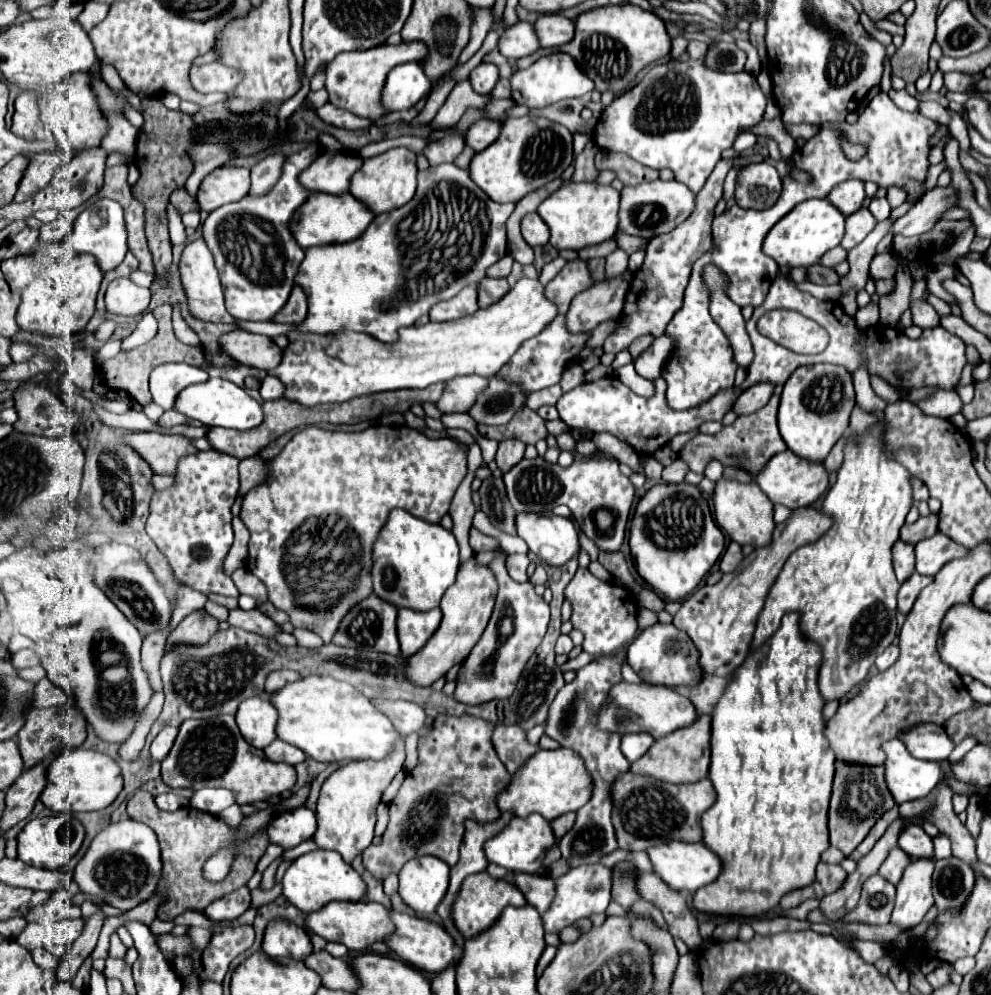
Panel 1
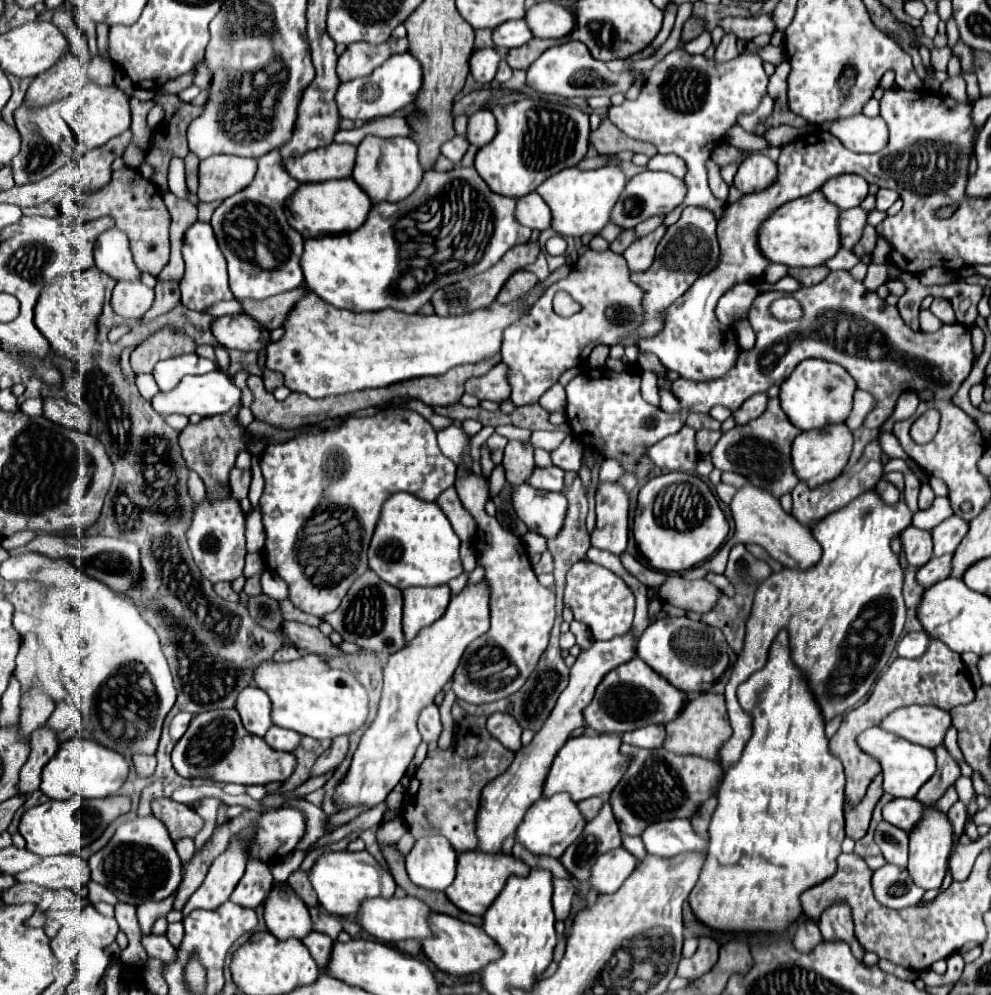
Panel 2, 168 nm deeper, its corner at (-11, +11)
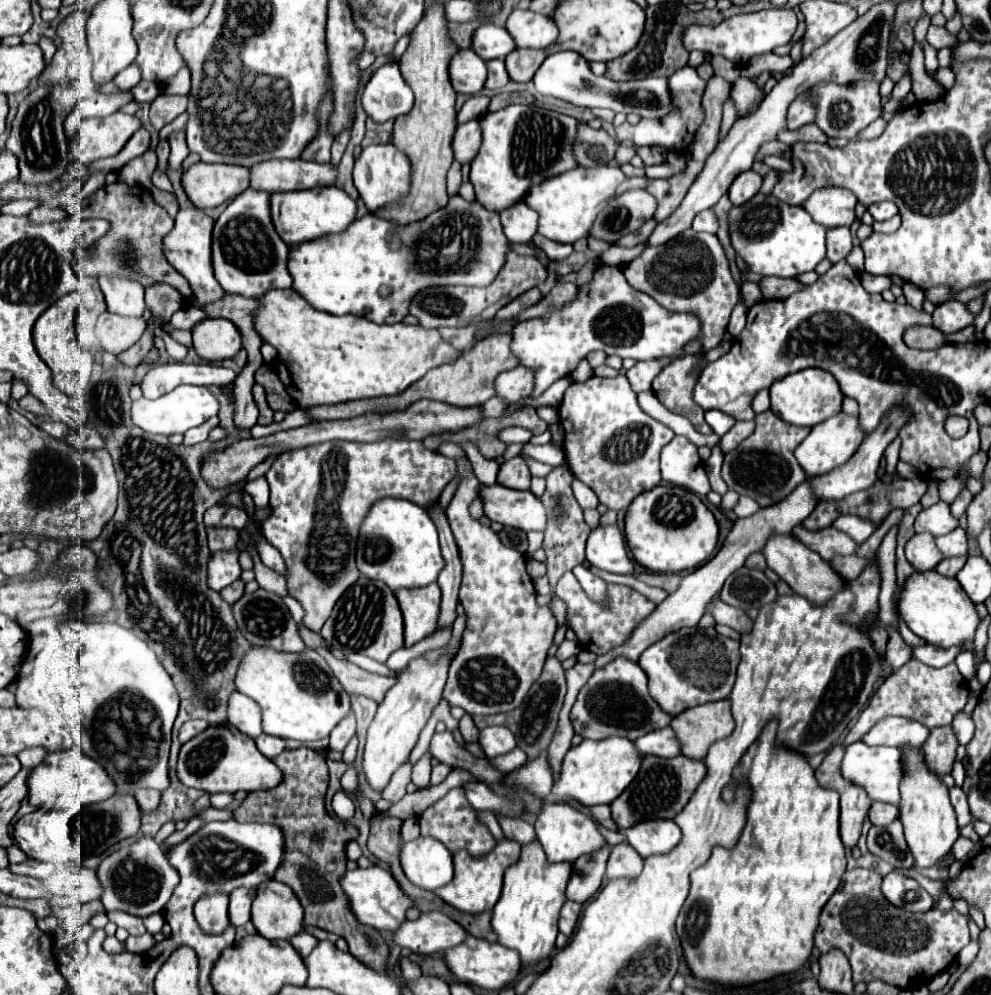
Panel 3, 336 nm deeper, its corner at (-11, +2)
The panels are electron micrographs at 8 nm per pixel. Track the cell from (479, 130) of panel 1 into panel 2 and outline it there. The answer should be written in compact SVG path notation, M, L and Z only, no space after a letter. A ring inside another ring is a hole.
M479 110L469 118L467 124L467 138L477 148L489 144L497 134L497 120L489 110Z

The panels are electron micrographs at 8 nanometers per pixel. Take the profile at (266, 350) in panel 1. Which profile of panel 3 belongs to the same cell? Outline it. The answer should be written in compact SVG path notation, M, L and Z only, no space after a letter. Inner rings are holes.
M203 319L193 325L193 349L205 361L223 361L237 355L241 335L227 319Z

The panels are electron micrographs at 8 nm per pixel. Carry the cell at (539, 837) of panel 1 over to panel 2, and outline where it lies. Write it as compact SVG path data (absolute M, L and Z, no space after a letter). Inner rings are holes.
M557 794L551 798L539 798L525 814L523 822L517 826L515 840L523 844L531 854L537 856L551 856L551 858L561 858L565 848L577 840L585 826L583 816L579 814L579 808L567 794Z

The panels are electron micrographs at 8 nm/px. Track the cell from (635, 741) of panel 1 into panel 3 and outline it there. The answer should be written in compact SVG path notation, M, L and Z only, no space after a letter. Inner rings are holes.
M663 727L659 731L651 731L635 741L637 749L647 755L659 757L677 757L681 753L681 743L671 727Z

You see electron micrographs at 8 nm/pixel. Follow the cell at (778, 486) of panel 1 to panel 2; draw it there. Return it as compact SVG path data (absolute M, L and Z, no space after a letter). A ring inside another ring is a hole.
M845 424L843 426L829 426L827 430L801 432L793 440L793 448L791 448L793 472L799 478L799 482L805 482L809 488L817 488L825 482L835 480L843 472L843 468L847 466L851 448L853 448L853 436Z

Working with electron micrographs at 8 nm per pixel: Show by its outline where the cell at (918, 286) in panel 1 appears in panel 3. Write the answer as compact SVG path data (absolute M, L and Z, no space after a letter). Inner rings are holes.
M947 301L937 305L933 313L933 325L943 333L957 333L973 323L973 315L961 301Z

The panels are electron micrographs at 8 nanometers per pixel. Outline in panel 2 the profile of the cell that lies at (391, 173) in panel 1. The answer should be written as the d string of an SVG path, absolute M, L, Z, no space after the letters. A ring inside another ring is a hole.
M365 136L357 148L359 154L353 170L353 180L367 192L373 202L399 202L417 190L425 170L419 162L419 146L413 138Z

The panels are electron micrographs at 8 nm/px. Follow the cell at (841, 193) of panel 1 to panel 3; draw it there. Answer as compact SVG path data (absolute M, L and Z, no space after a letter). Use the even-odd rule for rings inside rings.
M839 187L817 189L813 191L801 207L813 217L815 223L833 229L833 227L849 227L855 221L855 205L857 199L851 191L843 191Z

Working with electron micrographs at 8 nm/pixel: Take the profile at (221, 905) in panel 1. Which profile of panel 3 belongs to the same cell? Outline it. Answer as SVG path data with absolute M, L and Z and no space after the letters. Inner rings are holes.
M239 887L229 893L229 919L235 927L245 925L251 919L253 899L255 899L255 889Z

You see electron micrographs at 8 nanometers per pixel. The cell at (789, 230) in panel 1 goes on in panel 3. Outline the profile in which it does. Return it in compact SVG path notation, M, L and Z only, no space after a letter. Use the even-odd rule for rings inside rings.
M757 193L751 201L729 211L729 237L735 253L743 259L747 271L763 277L795 277L813 271L827 253L825 233L827 229L817 225L803 207L787 205L773 195Z

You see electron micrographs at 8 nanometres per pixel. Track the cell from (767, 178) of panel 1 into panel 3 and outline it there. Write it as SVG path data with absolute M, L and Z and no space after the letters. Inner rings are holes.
M743 171L735 177L735 181L729 187L729 199L733 205L743 205L745 201L749 201L761 187L763 177L755 171Z

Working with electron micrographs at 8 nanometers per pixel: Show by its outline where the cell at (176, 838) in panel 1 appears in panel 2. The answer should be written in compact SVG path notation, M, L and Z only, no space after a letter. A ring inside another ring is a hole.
M169 798L153 800L151 810L167 826L173 842L177 842L179 838L185 838L185 836L195 838L205 826L205 820L191 806L173 802Z

